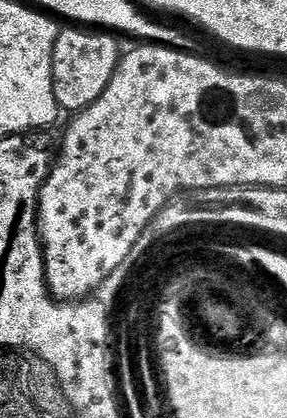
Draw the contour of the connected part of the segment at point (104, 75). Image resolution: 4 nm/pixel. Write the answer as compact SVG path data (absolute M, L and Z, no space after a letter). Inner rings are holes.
M65 27L58 32L53 52L53 90L58 110L76 115L89 109L111 83L118 63L121 62L123 49L117 46L118 38L105 31L90 31L85 27Z

